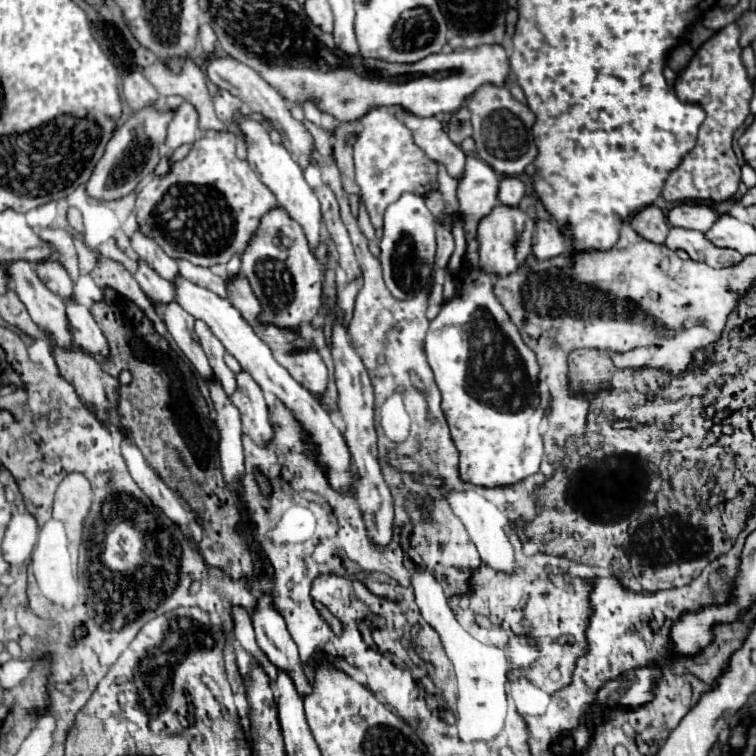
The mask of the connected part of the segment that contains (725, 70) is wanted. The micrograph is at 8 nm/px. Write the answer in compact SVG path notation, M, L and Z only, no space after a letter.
M731 23L693 55L689 65L677 75L675 93L683 103L697 103L705 111L705 121L699 127L695 147L683 157L683 161L669 173L663 189L665 201L689 201L689 199L709 199L725 201L737 193L741 181L741 169L733 153L733 133L743 125L749 115L749 101L753 97L753 85L741 63L739 47L739 25Z

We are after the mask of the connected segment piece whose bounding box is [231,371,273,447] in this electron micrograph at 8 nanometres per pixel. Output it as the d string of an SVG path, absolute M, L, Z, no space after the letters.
M247 371L237 373L237 385L239 387L231 401L241 413L243 433L249 435L259 447L267 447L273 439L273 427L269 421L263 393L259 391L259 385L251 379L251 375L247 375Z

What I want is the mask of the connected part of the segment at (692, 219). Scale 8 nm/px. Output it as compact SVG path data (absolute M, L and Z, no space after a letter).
M681 203L669 211L667 219L671 227L695 229L705 233L719 219L719 213L713 207L703 203Z

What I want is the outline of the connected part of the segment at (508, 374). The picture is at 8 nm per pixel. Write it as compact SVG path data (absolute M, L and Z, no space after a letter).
M459 269L457 273L457 283L459 283L459 293L457 297L449 299L443 303L439 315L431 321L431 327L429 327L429 333L427 333L427 339L425 339L425 353L427 353L427 359L429 359L429 367L435 375L435 383L441 391L441 409L445 413L445 419L449 423L449 431L451 431L451 439L459 451L459 475L463 481L467 483L473 483L473 485L479 485L479 487L507 487L507 485L515 485L519 483L521 479L533 475L539 471L539 463L543 459L543 419L545 419L545 413L539 407L539 365L537 365L537 359L535 359L535 353L523 343L521 339L521 333L519 329L511 323L507 311L501 307L501 303L495 299L493 295L493 277L487 275L485 271L481 269Z

